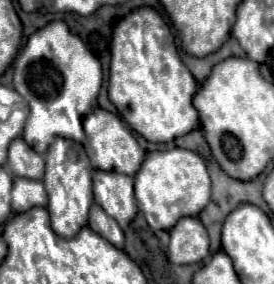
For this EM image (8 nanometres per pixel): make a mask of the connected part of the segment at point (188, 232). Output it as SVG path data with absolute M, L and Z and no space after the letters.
M183 217L169 231L169 257L175 265L189 265L209 255L209 235L197 217Z

